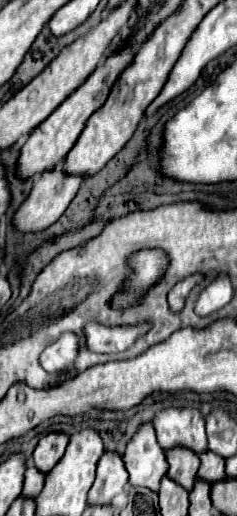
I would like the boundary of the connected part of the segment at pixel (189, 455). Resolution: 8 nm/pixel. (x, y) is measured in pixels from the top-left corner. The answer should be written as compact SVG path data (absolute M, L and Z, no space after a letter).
M179 446L179 448L167 448L165 458L167 458L167 464L169 464L167 476L171 480L175 480L177 484L181 484L183 488L191 490L193 480L197 478L199 456L193 450L189 450L185 446Z

